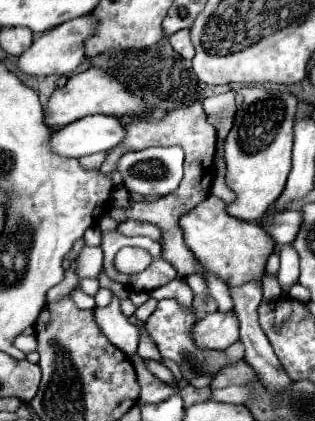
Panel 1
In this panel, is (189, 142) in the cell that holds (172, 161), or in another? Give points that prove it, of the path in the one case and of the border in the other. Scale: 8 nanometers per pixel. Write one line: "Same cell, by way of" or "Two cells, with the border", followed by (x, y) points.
Two cells, with the border (128, 150), (138, 151), (144, 150), (147, 147), (179, 146), (185, 152), (183, 178), (180, 187), (167, 196), (145, 198)

